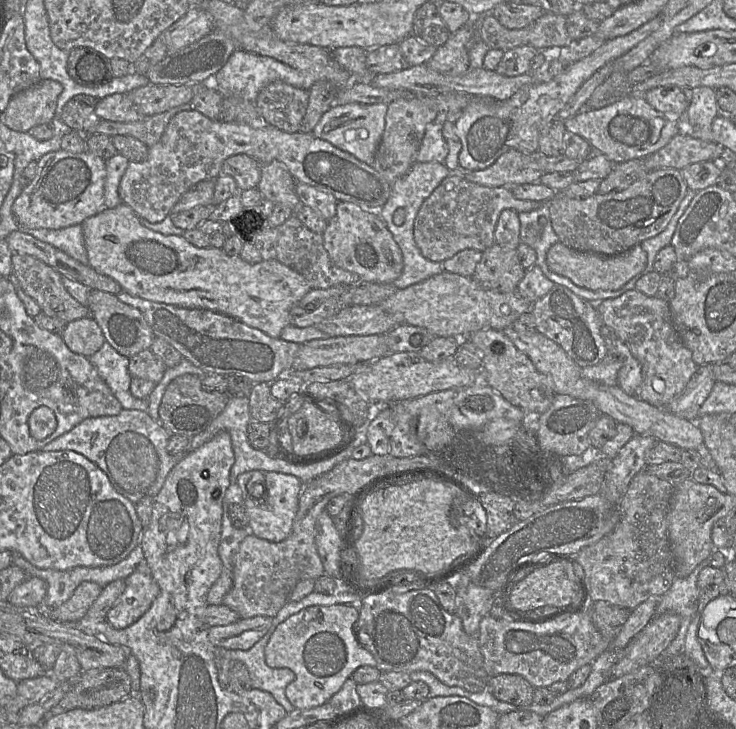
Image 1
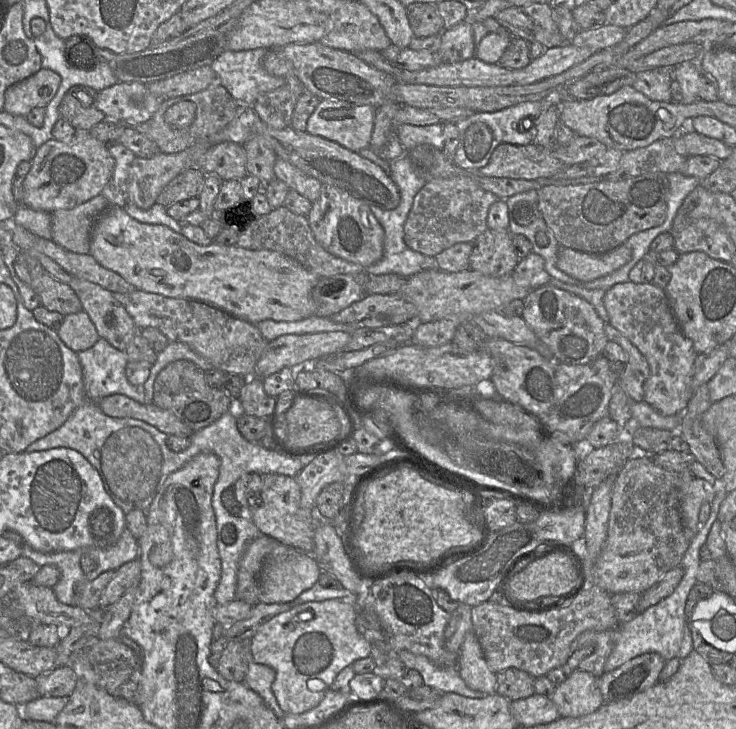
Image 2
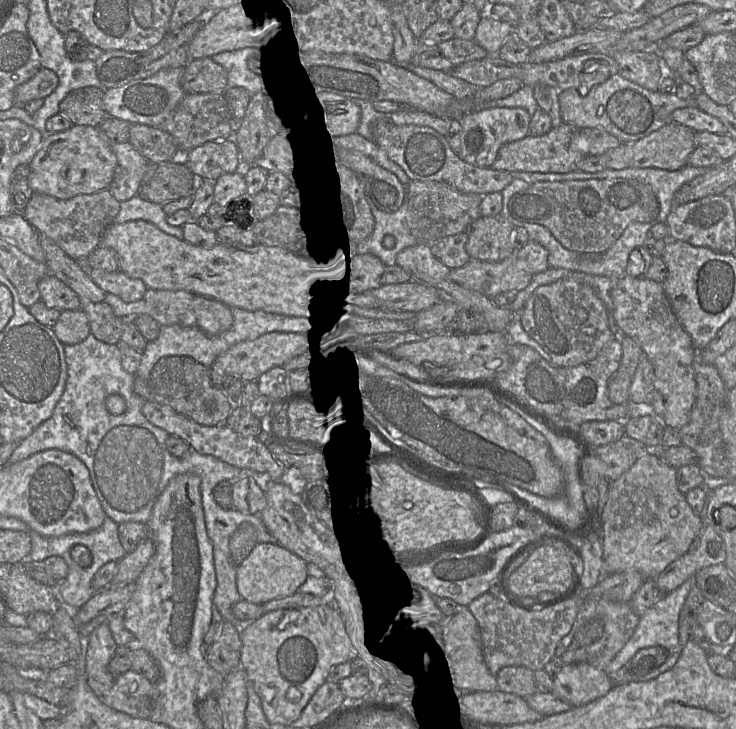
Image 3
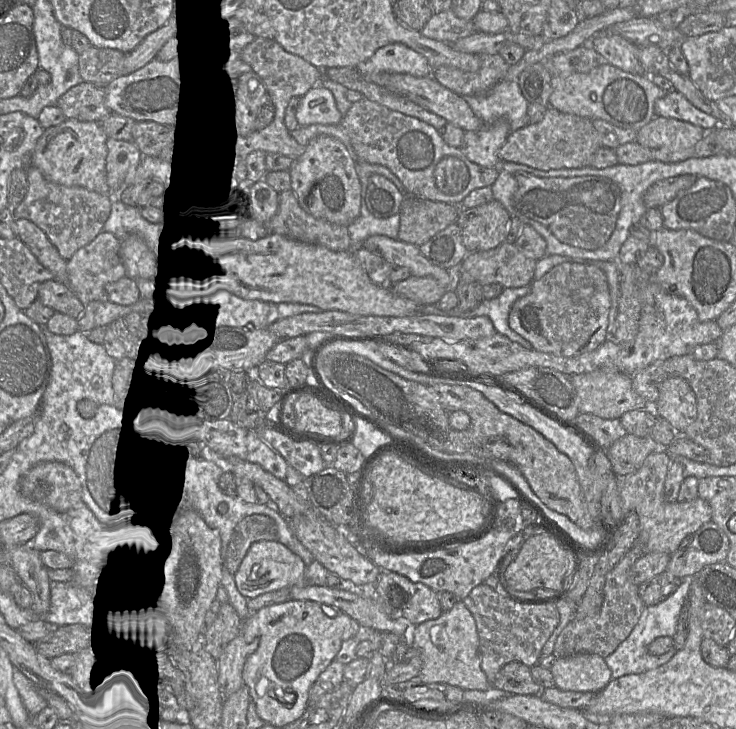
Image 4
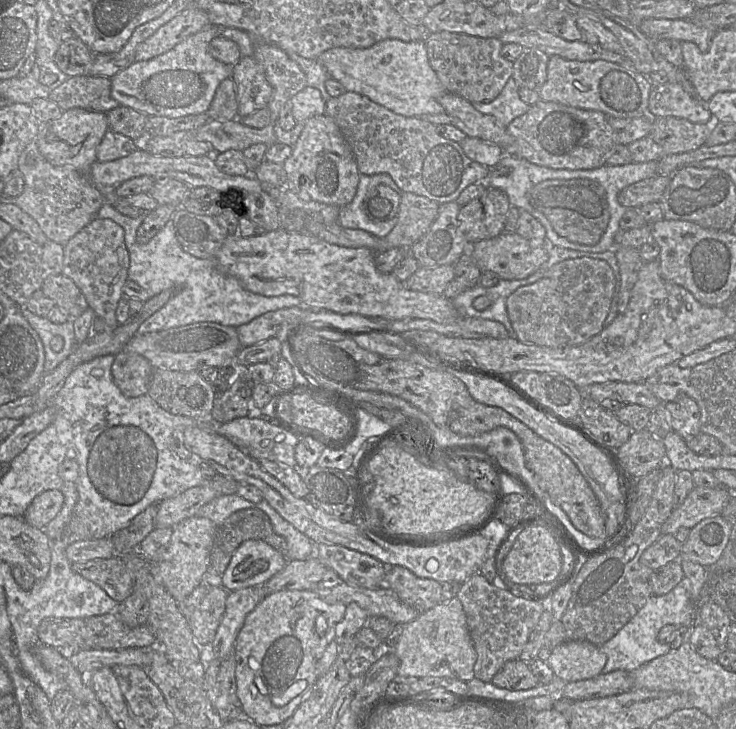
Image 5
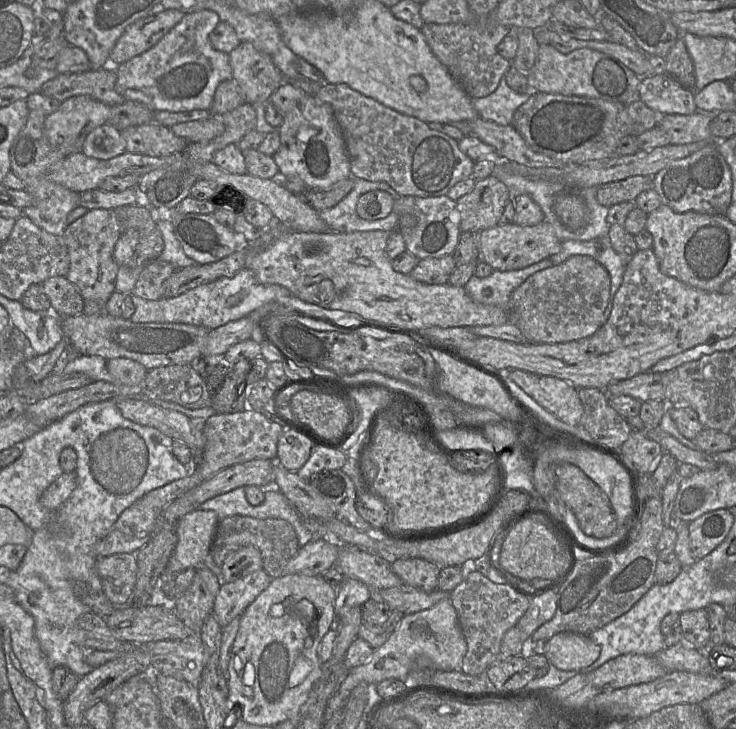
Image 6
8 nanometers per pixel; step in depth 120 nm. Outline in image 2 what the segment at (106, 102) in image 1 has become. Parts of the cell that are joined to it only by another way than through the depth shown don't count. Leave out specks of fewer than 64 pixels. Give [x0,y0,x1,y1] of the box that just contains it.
[96,82,163,124]

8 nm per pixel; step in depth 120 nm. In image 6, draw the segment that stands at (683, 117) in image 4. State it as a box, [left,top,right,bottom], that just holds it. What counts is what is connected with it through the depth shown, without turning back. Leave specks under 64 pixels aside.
[638,74,696,115]

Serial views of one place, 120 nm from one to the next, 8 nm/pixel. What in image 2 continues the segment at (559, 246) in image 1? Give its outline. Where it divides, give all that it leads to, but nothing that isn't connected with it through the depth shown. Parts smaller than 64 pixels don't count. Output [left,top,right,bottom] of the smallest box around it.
[556,244,631,282]

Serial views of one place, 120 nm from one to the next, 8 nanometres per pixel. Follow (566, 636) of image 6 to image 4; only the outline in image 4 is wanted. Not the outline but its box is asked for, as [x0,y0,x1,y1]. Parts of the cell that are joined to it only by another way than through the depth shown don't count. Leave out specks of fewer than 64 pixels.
[550,653,613,693]

